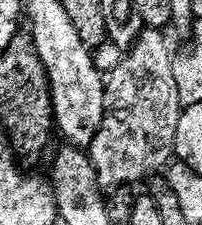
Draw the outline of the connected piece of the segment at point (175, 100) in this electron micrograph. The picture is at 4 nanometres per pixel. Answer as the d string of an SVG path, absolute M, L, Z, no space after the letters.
M143 28L138 38L130 44L130 48L119 56L122 58L115 63L114 70L110 74L108 72L105 74L104 115L88 147L98 188L103 191L116 189L120 185L130 185L141 177L149 178L161 170L158 168L162 164L165 166L174 157L176 123L184 106L180 103L180 95L176 95L176 78L172 76L174 57L162 35L164 35L162 29Z

